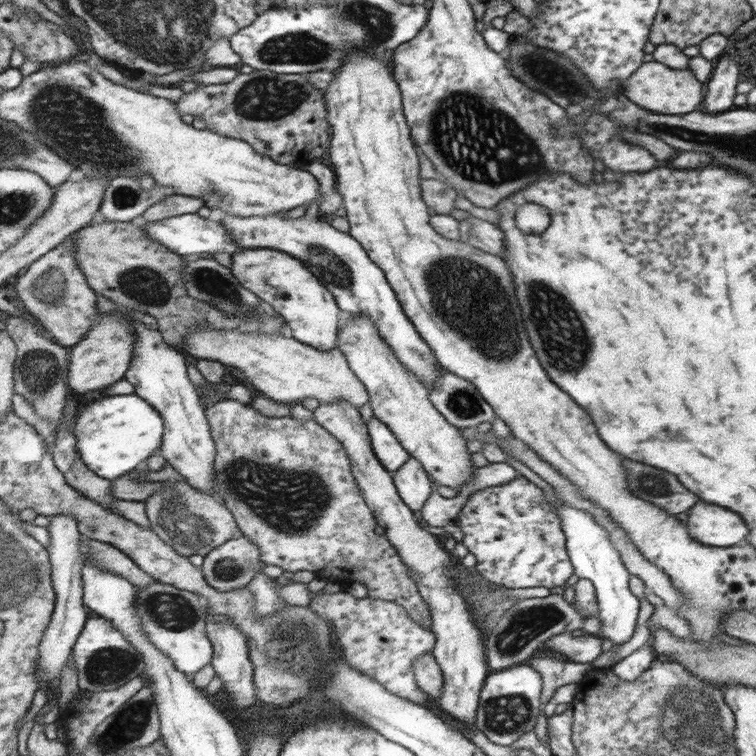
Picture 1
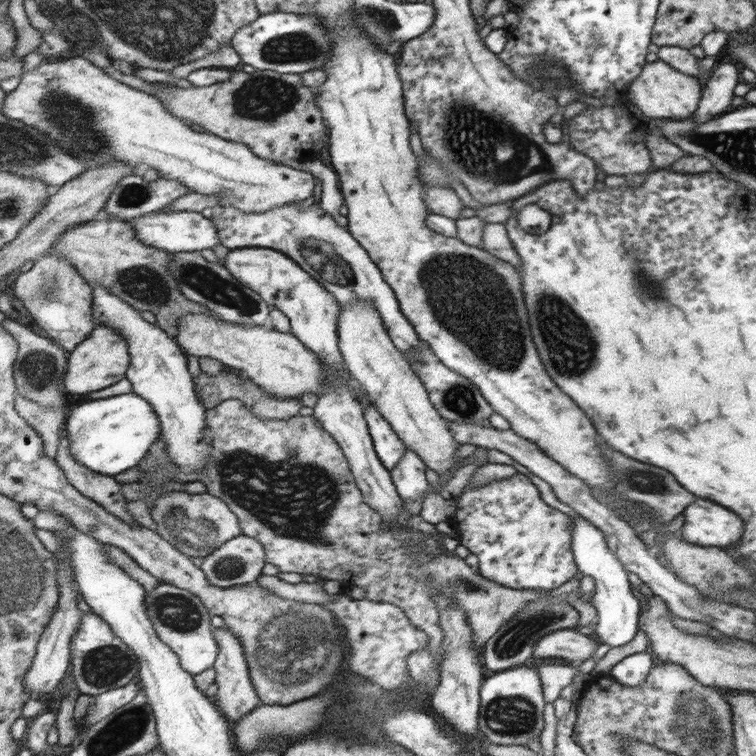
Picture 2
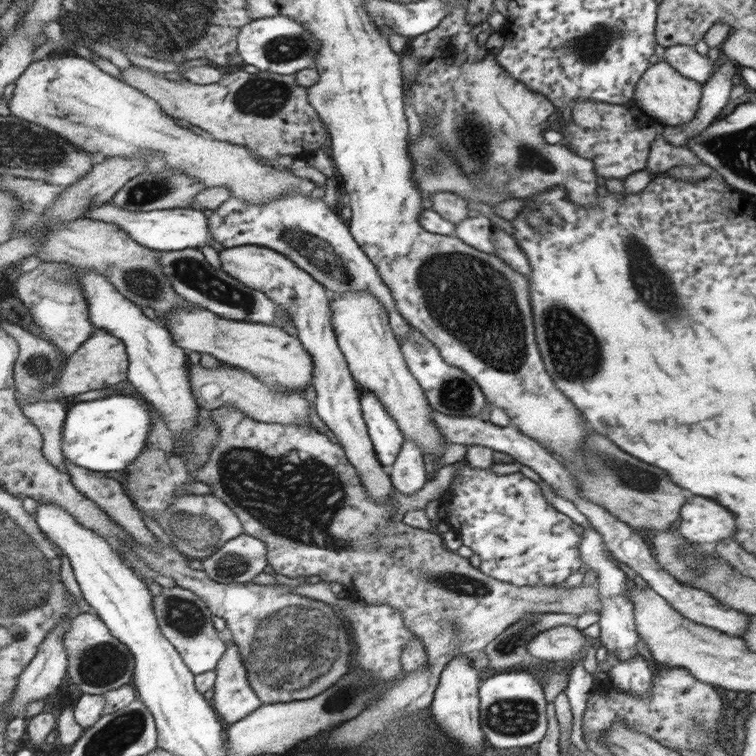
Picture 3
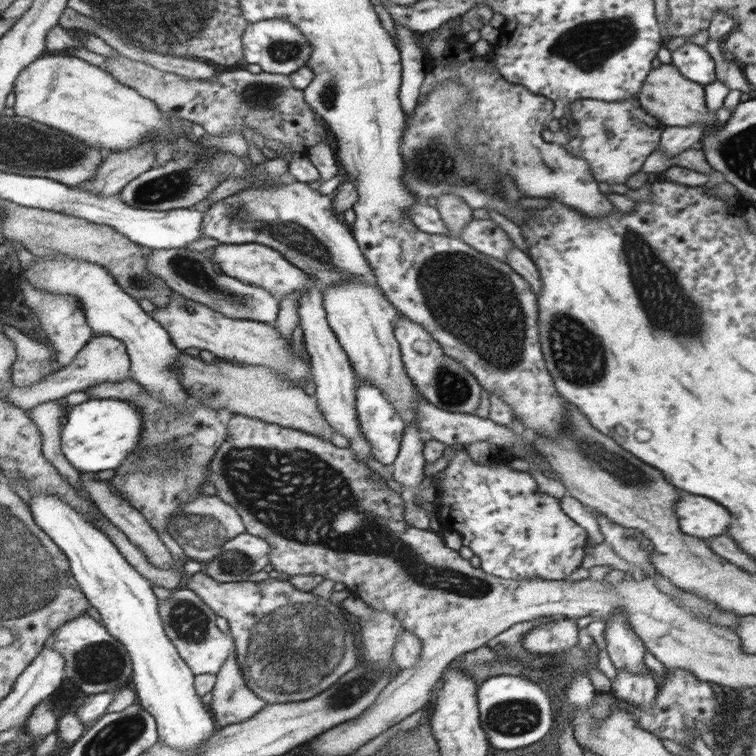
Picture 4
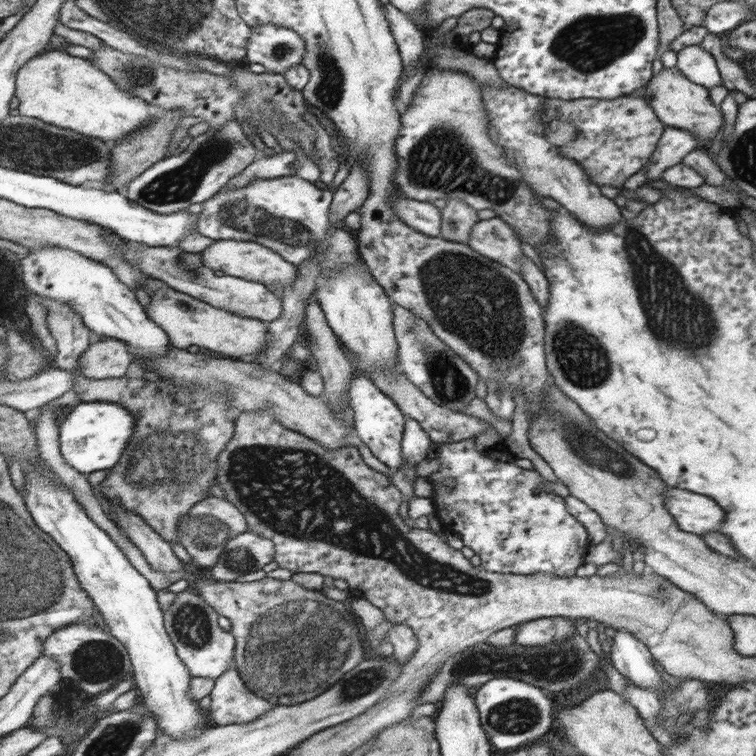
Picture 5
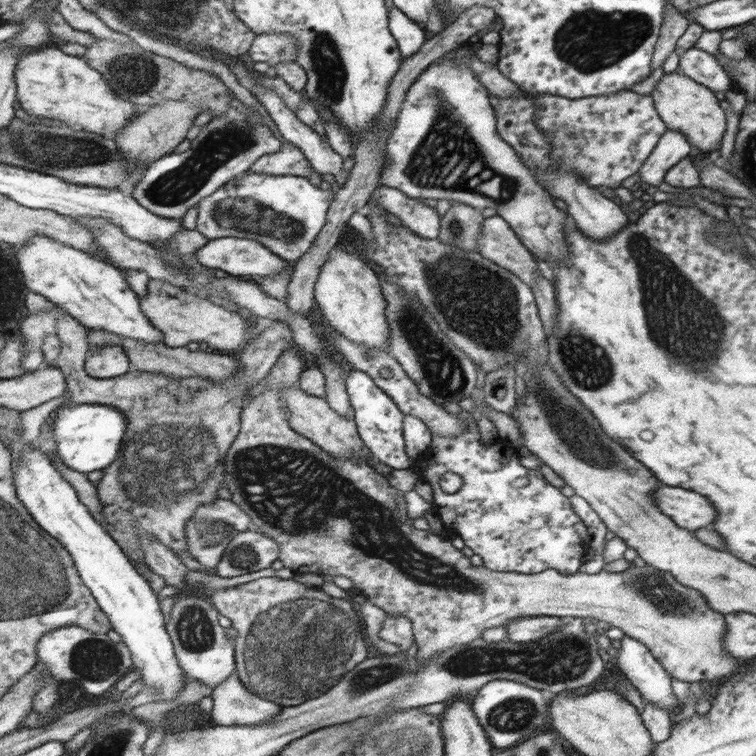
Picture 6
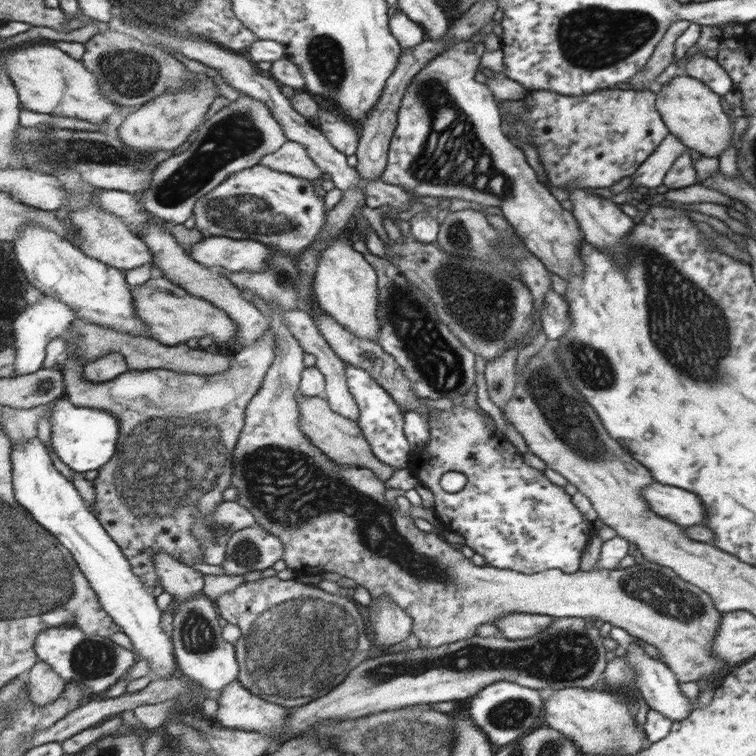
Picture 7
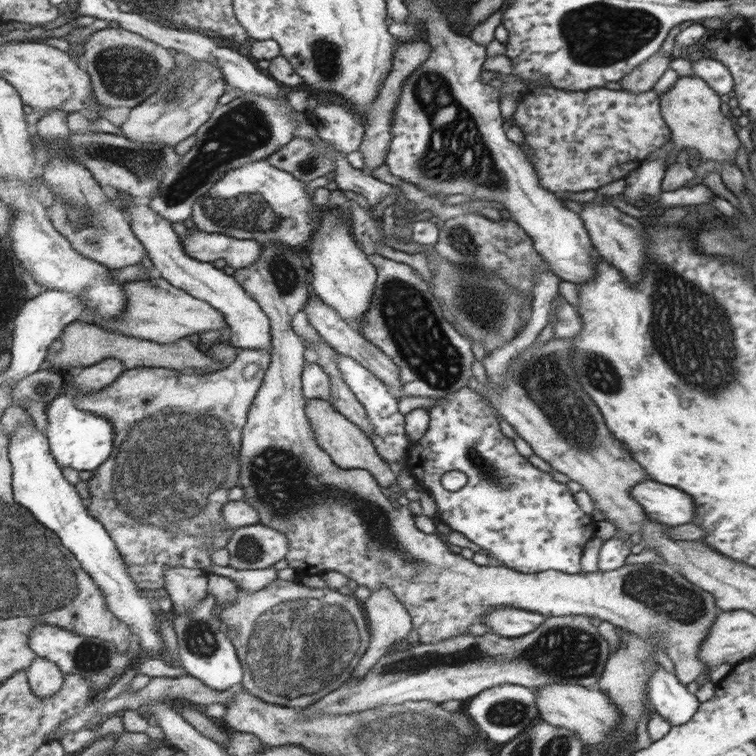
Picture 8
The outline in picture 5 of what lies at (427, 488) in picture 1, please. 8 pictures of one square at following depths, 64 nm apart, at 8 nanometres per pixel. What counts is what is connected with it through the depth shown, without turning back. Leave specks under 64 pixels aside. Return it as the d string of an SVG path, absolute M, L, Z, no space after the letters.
M409 418L403 442L404 466L399 468L400 472L406 475L406 479L412 479L414 482L417 480L416 466L427 459L431 443L430 437L424 432L420 423Z

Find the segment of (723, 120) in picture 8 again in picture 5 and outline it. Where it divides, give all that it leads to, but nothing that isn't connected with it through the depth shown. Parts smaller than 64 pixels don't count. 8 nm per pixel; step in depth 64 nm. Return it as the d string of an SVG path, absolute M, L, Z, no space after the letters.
M678 67L663 68L652 77L646 84L646 94L643 98L648 100L652 110L663 121L666 127L674 127L693 132L697 136L699 147L712 139L720 126L722 126L722 114L716 106L712 106L711 92L700 83L692 82L686 75L682 74Z

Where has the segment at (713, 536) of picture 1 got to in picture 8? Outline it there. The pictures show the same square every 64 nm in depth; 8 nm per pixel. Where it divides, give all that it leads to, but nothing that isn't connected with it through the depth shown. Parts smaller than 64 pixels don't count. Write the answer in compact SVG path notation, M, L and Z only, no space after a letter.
M646 479L632 490L632 498L640 503L650 520L669 527L692 523L695 518L695 502L692 495L678 487Z

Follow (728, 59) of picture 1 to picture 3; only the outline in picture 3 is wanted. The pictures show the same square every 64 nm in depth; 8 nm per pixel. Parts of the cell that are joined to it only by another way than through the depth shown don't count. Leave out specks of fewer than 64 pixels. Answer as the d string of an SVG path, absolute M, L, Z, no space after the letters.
M725 63L710 79L703 83L703 100L694 120L682 125L681 128L665 126L663 137L674 146L685 146L685 142L701 133L709 124L716 120L722 108L729 104L732 92L732 78L736 74L736 63Z

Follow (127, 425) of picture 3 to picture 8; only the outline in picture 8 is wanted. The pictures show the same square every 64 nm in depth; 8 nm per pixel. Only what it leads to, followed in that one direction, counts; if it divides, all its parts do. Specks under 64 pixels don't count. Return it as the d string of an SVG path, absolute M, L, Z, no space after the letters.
M63 394L47 406L47 433L50 450L58 464L78 472L99 470L110 461L115 450L117 430L115 424L104 415L84 410L73 396Z

